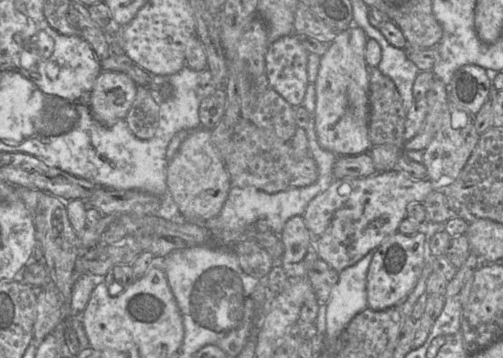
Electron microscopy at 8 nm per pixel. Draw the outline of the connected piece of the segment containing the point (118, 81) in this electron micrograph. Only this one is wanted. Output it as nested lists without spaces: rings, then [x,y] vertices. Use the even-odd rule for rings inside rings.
[[[102,70],[91,92],[92,117],[104,126],[125,120],[135,99],[137,87],[126,73]]]

